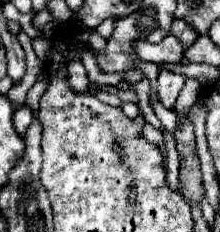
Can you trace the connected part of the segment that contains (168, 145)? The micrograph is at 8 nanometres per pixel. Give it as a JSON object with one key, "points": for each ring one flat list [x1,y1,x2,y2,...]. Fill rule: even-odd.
{"points":[[165,129,162,131,162,135,165,139,165,166,167,170,166,179,169,187,173,191,179,192,178,188,179,159,175,147,175,140,173,136]]}

